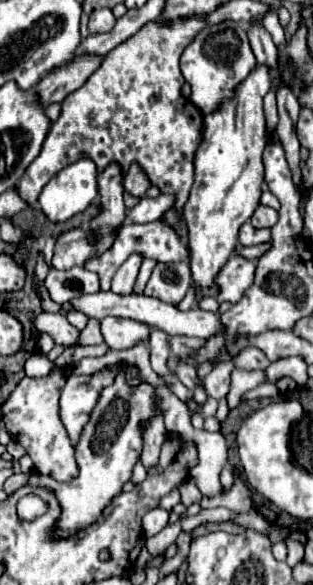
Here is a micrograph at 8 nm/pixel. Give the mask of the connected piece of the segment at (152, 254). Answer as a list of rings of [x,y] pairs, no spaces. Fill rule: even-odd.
[[[157,220],[157,222],[151,222],[151,224],[123,222],[115,230],[115,240],[109,246],[109,250],[101,252],[99,256],[89,258],[89,262],[85,262],[83,266],[85,266],[85,270],[93,270],[95,274],[99,274],[99,278],[101,278],[101,290],[109,290],[113,274],[119,270],[119,266],[131,254],[139,254],[139,256],[151,258],[155,262],[181,262],[181,260],[189,260],[189,246],[185,242],[181,242],[179,234],[165,220]]]

